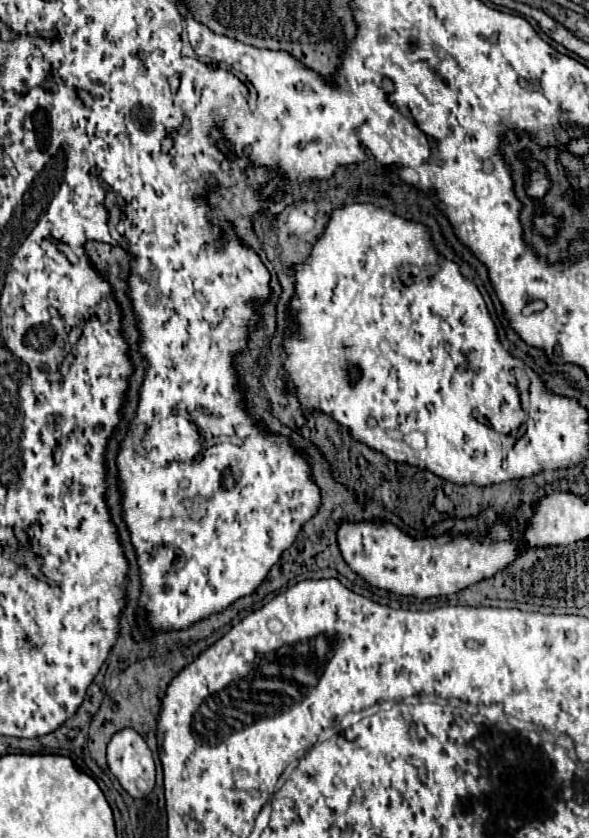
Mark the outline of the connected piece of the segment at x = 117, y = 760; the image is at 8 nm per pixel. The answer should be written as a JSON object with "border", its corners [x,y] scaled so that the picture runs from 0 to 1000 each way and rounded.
{"border":[[[211,869],[183,888],[183,916],[224,952],[244,952],[261,943],[265,914],[244,881]]]}

